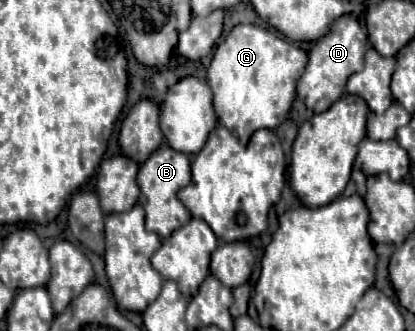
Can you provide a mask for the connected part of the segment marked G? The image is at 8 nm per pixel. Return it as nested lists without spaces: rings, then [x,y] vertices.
[[[253,24],[235,26],[215,48],[207,82],[213,90],[213,106],[219,122],[245,146],[255,130],[275,130],[295,98],[295,84],[307,66],[307,54],[267,28]]]

